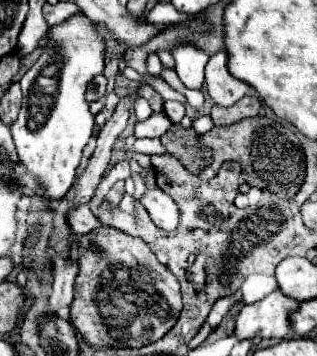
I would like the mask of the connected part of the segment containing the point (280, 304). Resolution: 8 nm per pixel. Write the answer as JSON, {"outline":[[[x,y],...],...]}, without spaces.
{"outline":[[[276,289],[262,301],[242,307],[236,317],[234,335],[240,339],[284,339],[292,333],[290,313],[294,313],[298,305],[298,301]]]}

